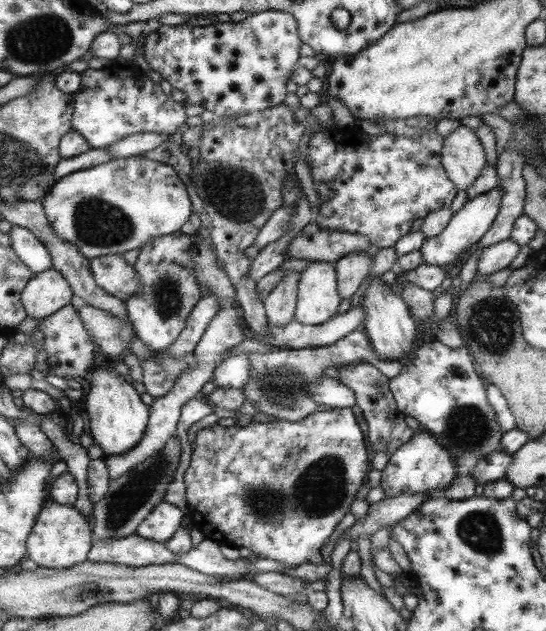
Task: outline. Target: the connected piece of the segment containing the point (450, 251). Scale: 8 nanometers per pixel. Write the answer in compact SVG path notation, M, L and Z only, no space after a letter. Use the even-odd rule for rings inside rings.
M498 187L476 196L476 199L468 200L450 220L447 228L438 237L432 237L422 246L421 252L425 263L428 265L439 265L445 268L446 265L458 265L462 262L466 249L472 248L476 242L488 231L498 213L502 199L502 190Z

